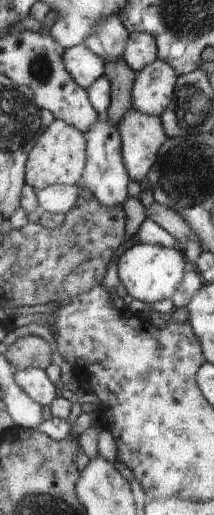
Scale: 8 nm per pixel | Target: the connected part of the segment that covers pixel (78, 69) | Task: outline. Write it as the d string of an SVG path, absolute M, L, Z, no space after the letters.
M84 43L65 49L64 60L70 75L85 89L94 85L105 73L105 60L99 55L94 55Z

